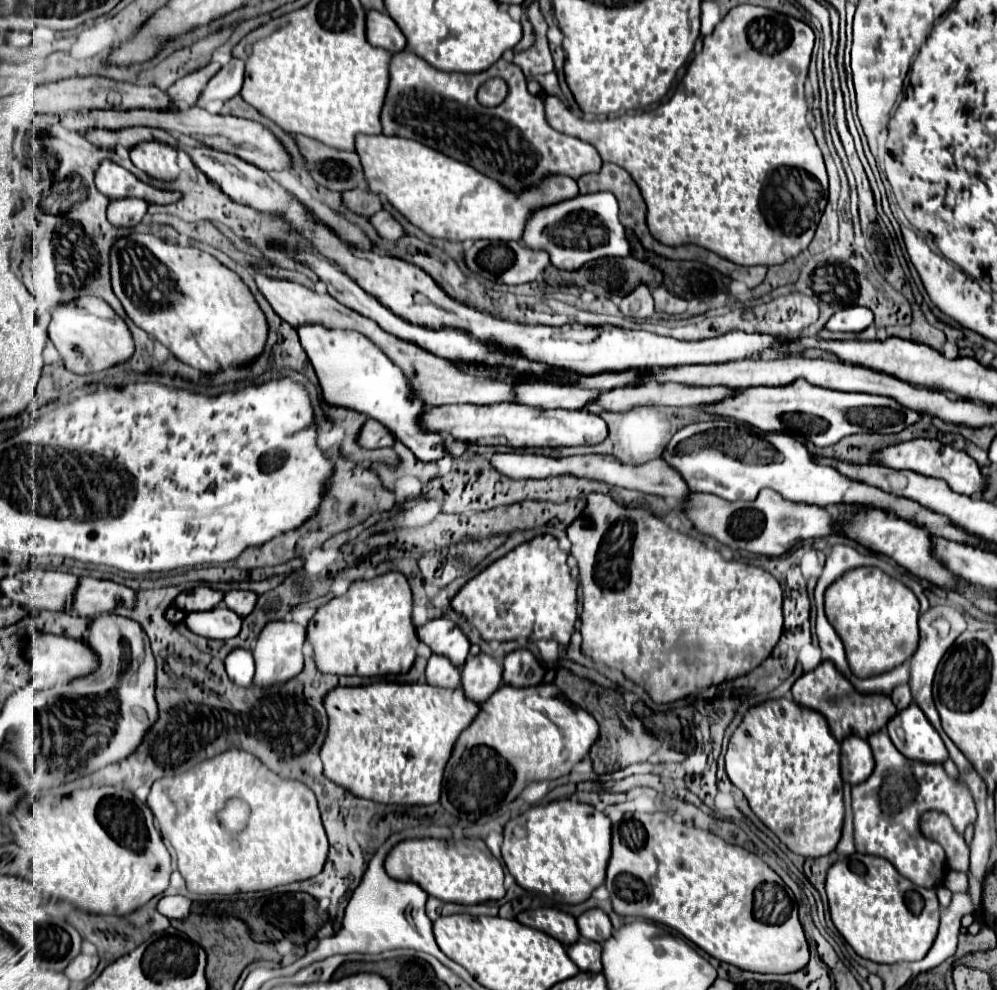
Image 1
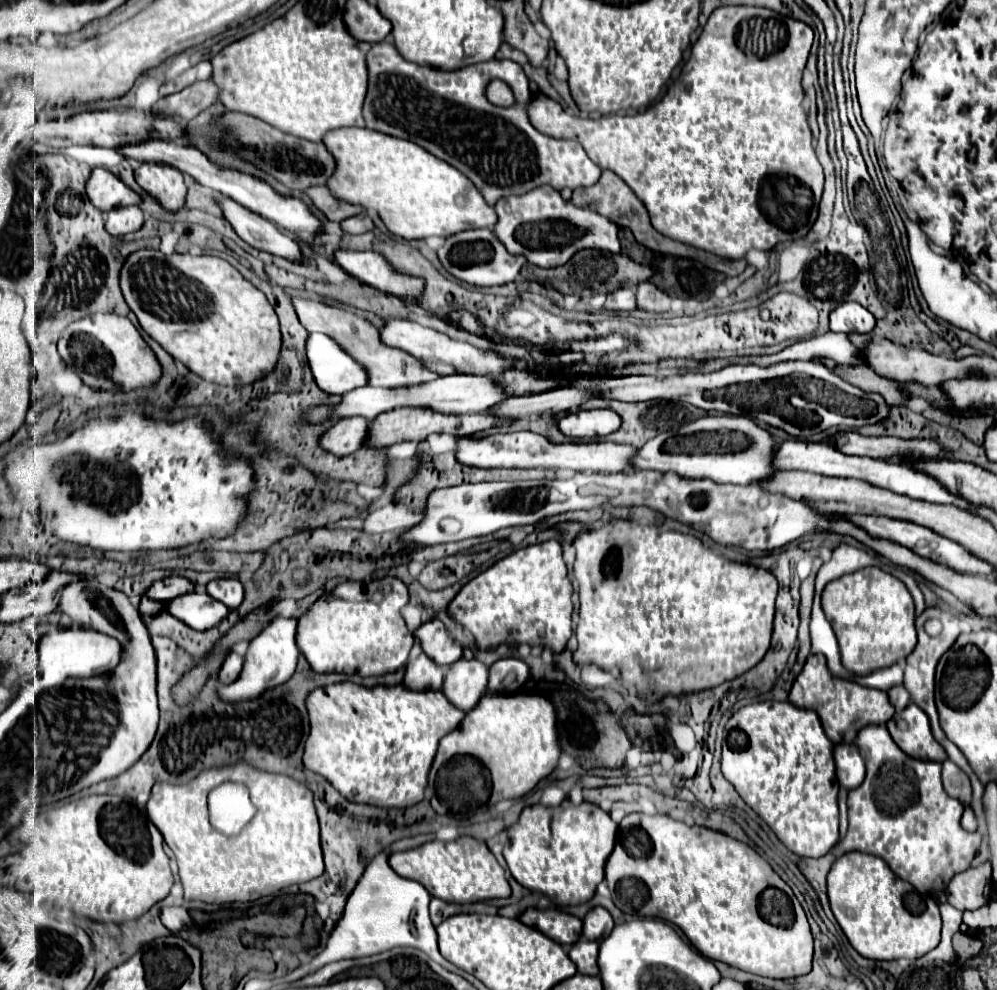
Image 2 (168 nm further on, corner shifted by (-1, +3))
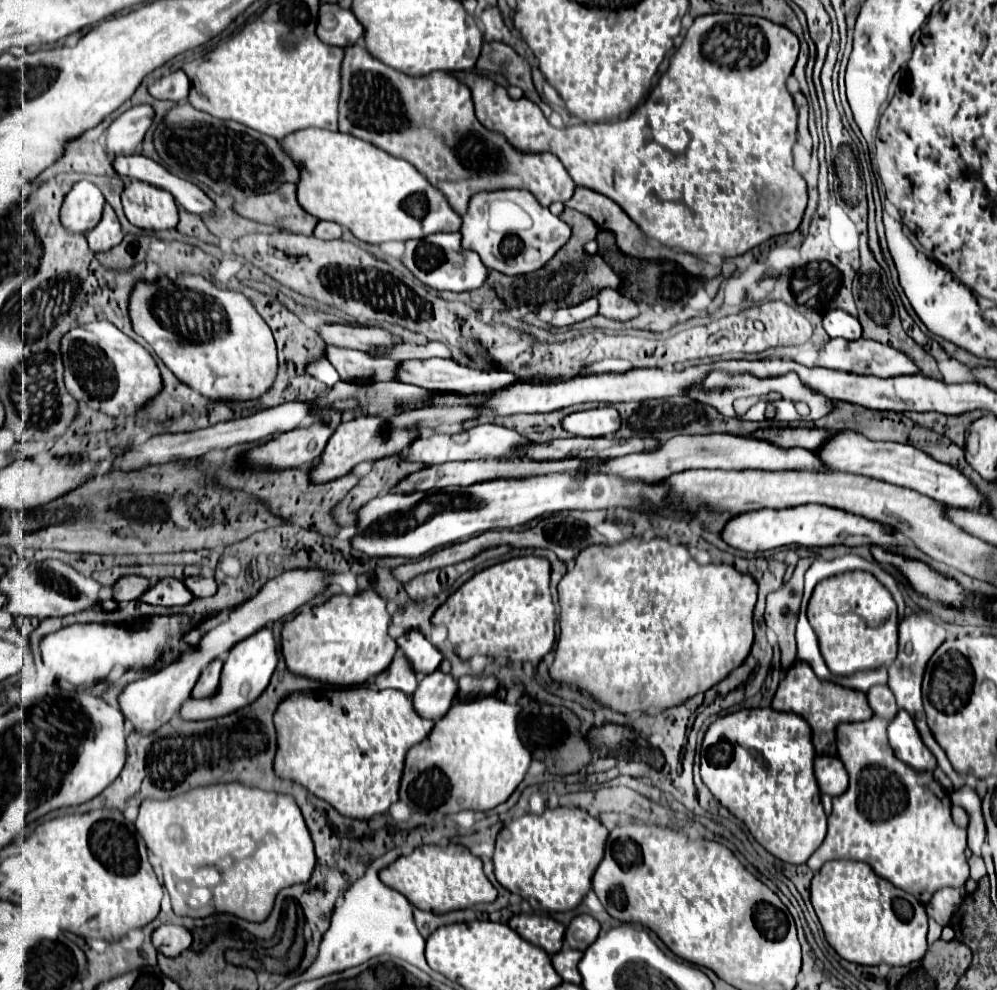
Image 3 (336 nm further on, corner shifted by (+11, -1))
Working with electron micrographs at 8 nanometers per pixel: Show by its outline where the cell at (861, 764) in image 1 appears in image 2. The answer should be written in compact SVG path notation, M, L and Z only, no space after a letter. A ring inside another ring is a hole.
M853 743L835 745L835 773L839 785L845 789L855 789L865 777L865 761Z

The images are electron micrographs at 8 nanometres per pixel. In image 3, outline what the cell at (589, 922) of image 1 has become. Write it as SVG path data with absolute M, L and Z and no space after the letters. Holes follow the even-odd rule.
M577 915L565 931L565 943L571 949L585 951L599 935L599 923L591 915Z

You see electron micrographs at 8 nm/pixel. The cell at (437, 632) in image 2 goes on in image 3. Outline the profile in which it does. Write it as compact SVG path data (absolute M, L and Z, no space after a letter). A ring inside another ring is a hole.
M407 631L399 639L395 639L395 643L411 661L411 667L419 675L433 673L443 661L443 655L419 631Z

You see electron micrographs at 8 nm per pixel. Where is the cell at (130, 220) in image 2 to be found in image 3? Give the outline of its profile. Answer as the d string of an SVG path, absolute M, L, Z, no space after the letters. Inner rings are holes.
M105 205L99 225L87 233L89 247L93 251L109 251L111 247L119 245L121 239L123 239L123 231L117 221L117 215L111 205Z

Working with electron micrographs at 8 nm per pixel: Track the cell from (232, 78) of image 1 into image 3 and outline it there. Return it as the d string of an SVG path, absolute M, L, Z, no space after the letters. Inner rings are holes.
M137 105L119 115L107 129L105 151L107 155L133 155L135 147L143 141L143 133L149 129L153 109L149 105Z

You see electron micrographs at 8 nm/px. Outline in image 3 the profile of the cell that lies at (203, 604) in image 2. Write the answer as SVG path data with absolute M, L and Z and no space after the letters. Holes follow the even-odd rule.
M165 577L165 579L159 579L155 585L151 585L147 589L147 593L143 593L141 601L145 603L151 603L151 605L165 605L165 607L173 607L173 605L185 605L191 601L191 593L189 589L173 579L173 577Z

